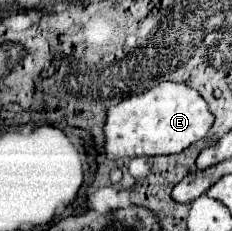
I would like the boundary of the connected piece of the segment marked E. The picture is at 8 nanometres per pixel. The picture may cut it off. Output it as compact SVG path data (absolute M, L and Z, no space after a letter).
M160 82L158 86L122 100L106 110L104 122L104 154L110 160L136 156L168 156L180 154L190 144L204 140L212 128L212 114L200 94L174 82Z

